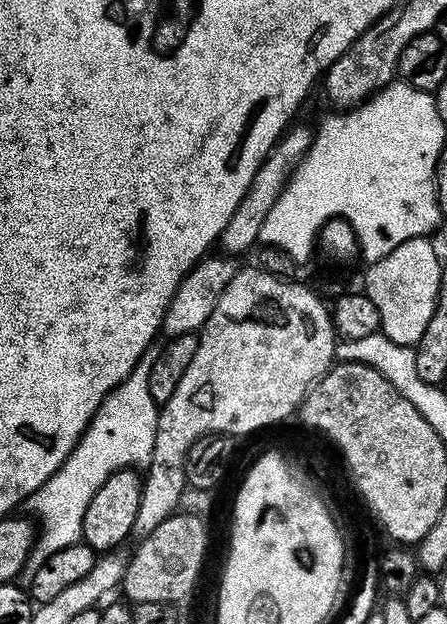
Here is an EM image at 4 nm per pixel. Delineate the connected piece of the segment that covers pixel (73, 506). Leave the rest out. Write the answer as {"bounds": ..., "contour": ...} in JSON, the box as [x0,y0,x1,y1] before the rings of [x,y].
{"bounds":[21,348,160,579],"contour":[[[153,348],[146,349],[138,365],[116,388],[105,397],[94,417],[82,432],[82,438],[64,463],[34,494],[26,498],[24,505],[36,522],[34,546],[21,576],[30,579],[54,552],[79,544],[82,538],[84,515],[92,497],[114,472],[122,469],[146,467],[152,455],[153,440],[160,405],[154,401],[148,389],[149,371],[156,358]]]}

